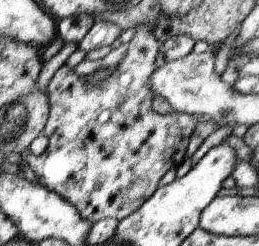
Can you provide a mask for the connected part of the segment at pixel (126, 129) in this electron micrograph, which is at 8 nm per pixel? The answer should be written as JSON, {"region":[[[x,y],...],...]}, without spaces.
{"region":[[[138,28],[128,43],[126,55],[99,84],[86,86],[86,77],[79,76],[66,64],[56,71],[49,83],[50,116],[43,131],[45,141],[38,150],[22,154],[22,158],[36,174],[38,183],[67,199],[89,222],[130,216],[159,188],[158,181],[164,174],[184,161],[190,136],[200,117],[174,111],[158,115],[150,107],[148,85],[160,46],[150,30]]]}

